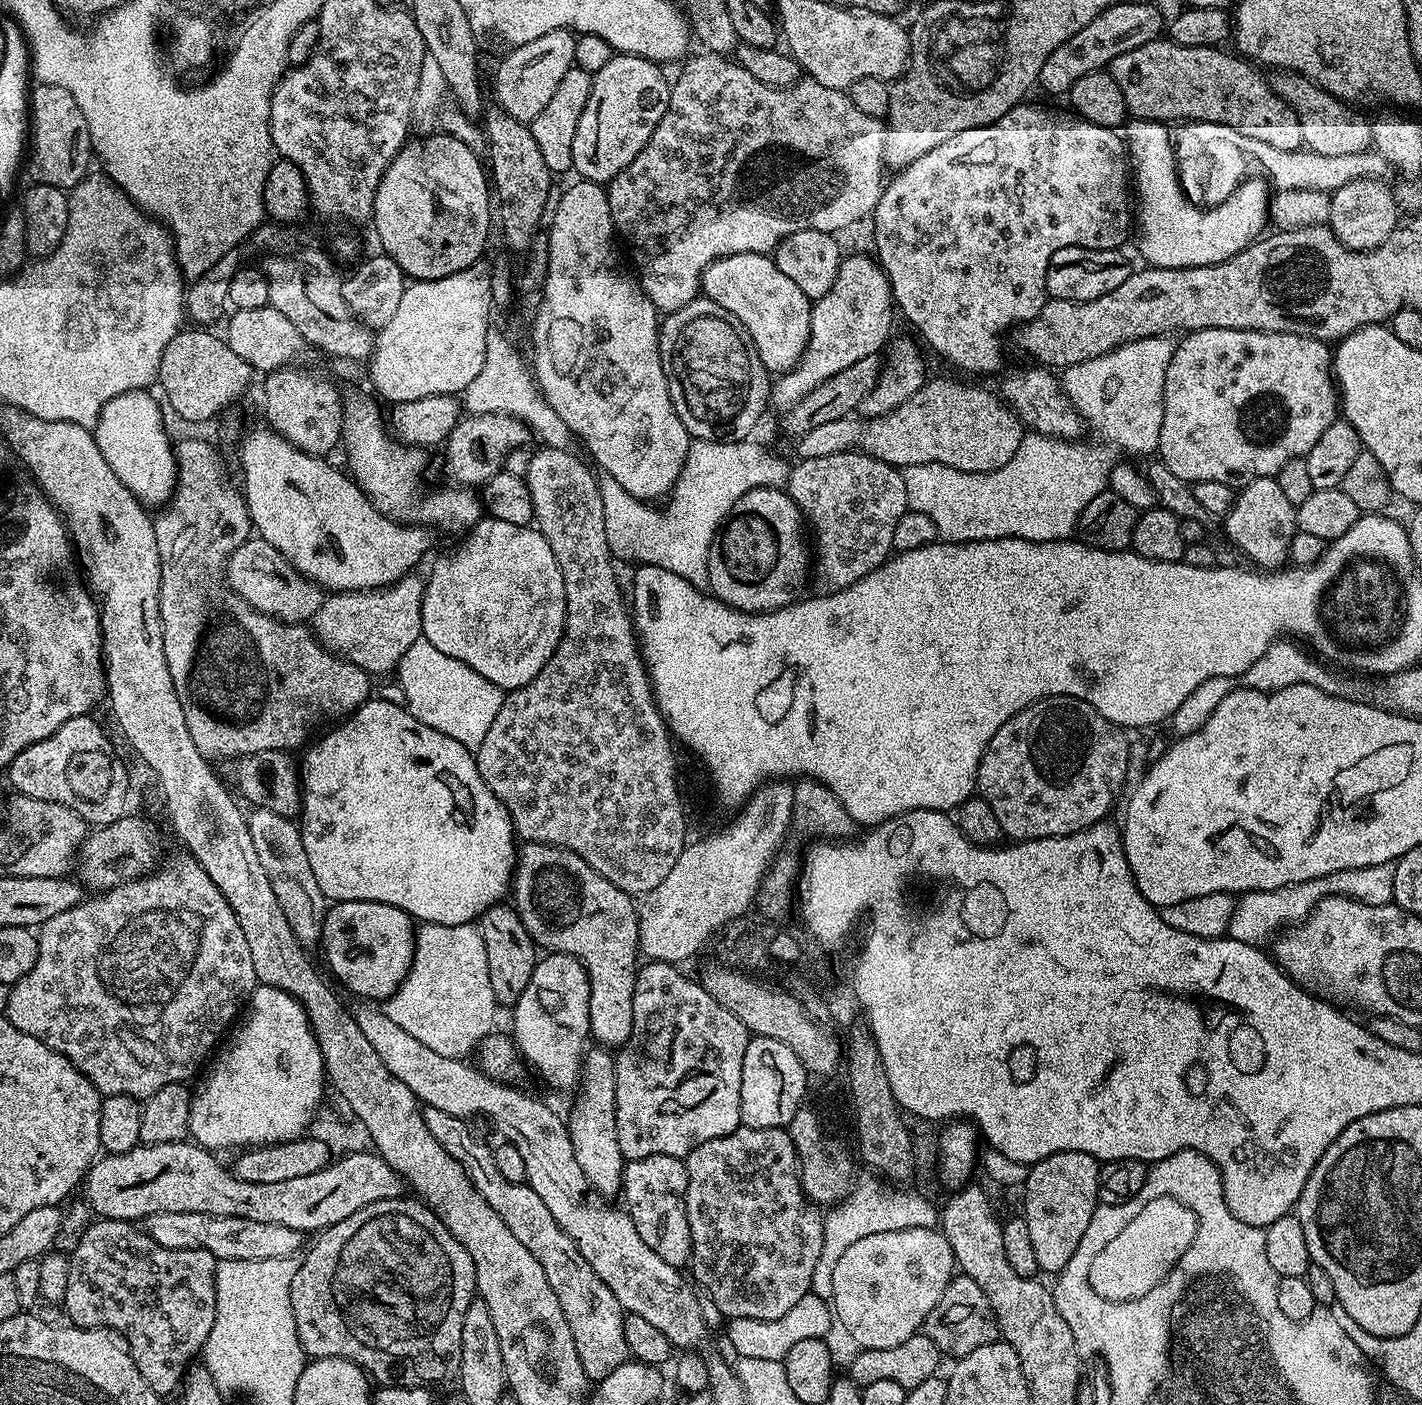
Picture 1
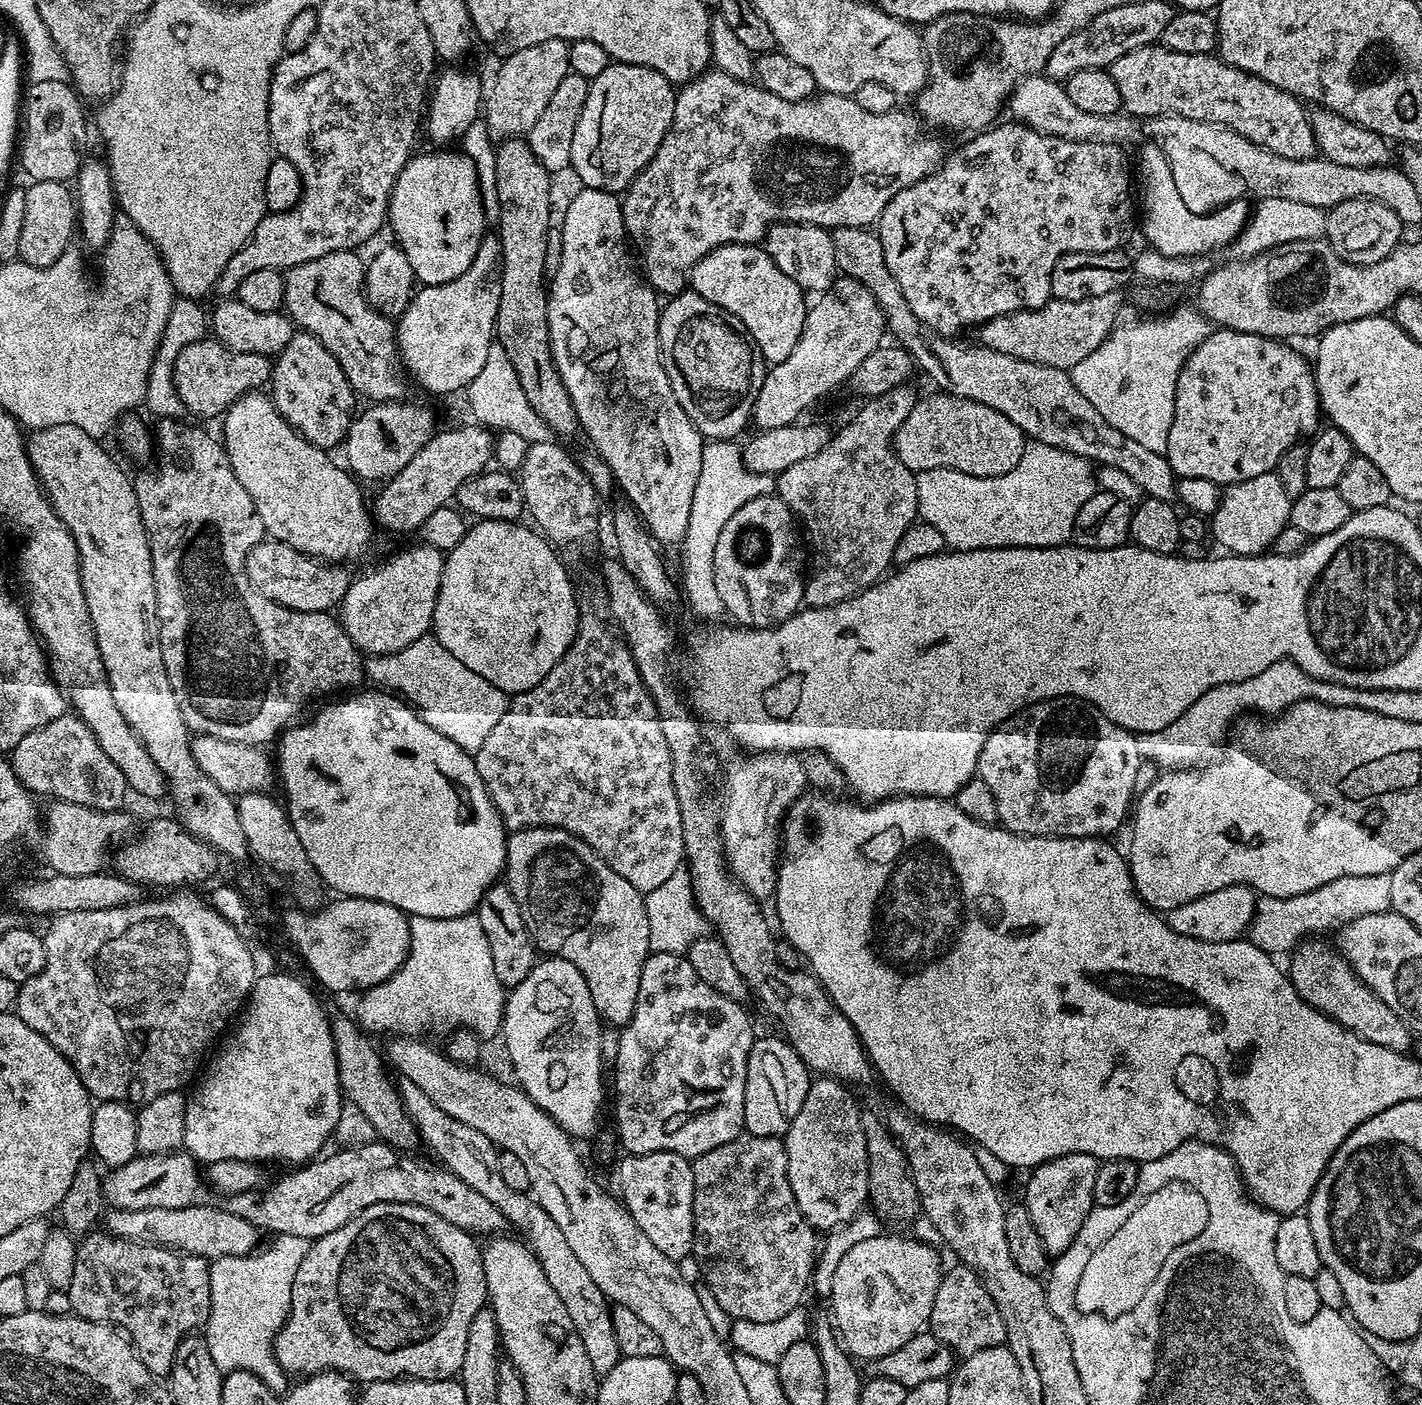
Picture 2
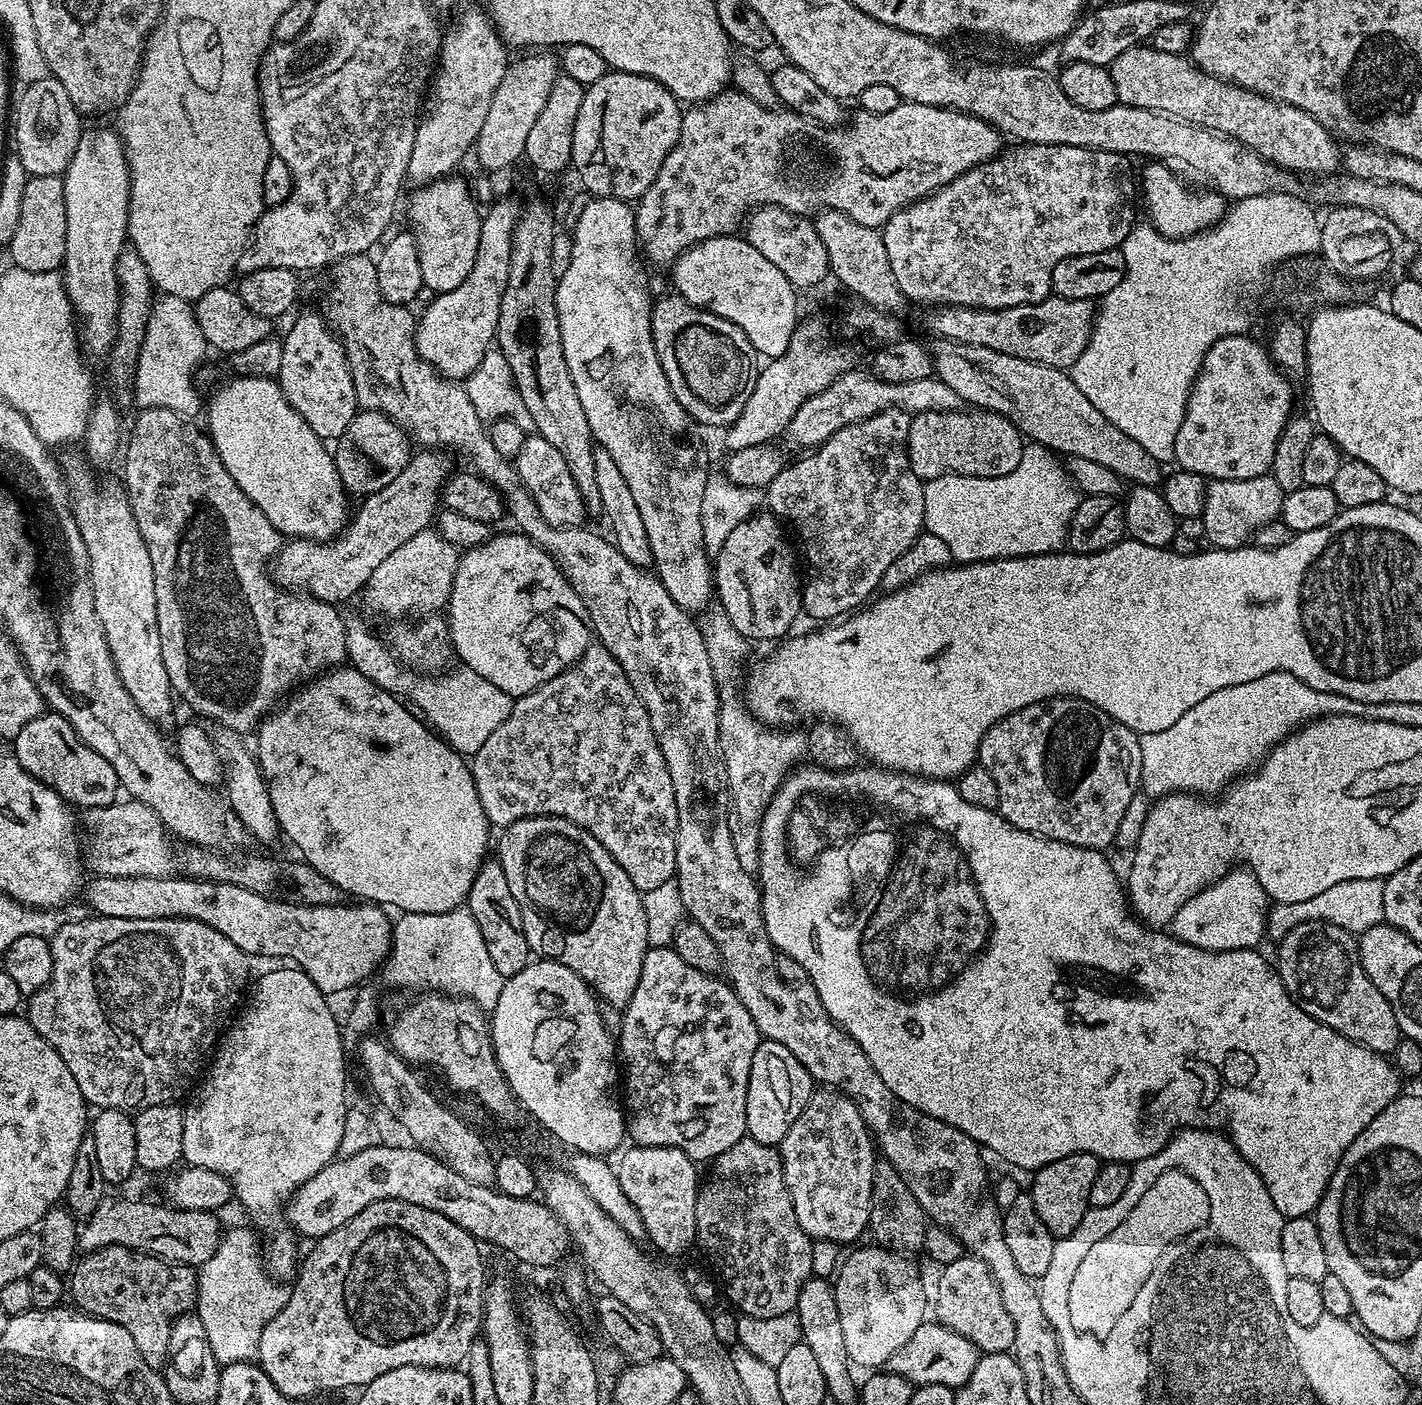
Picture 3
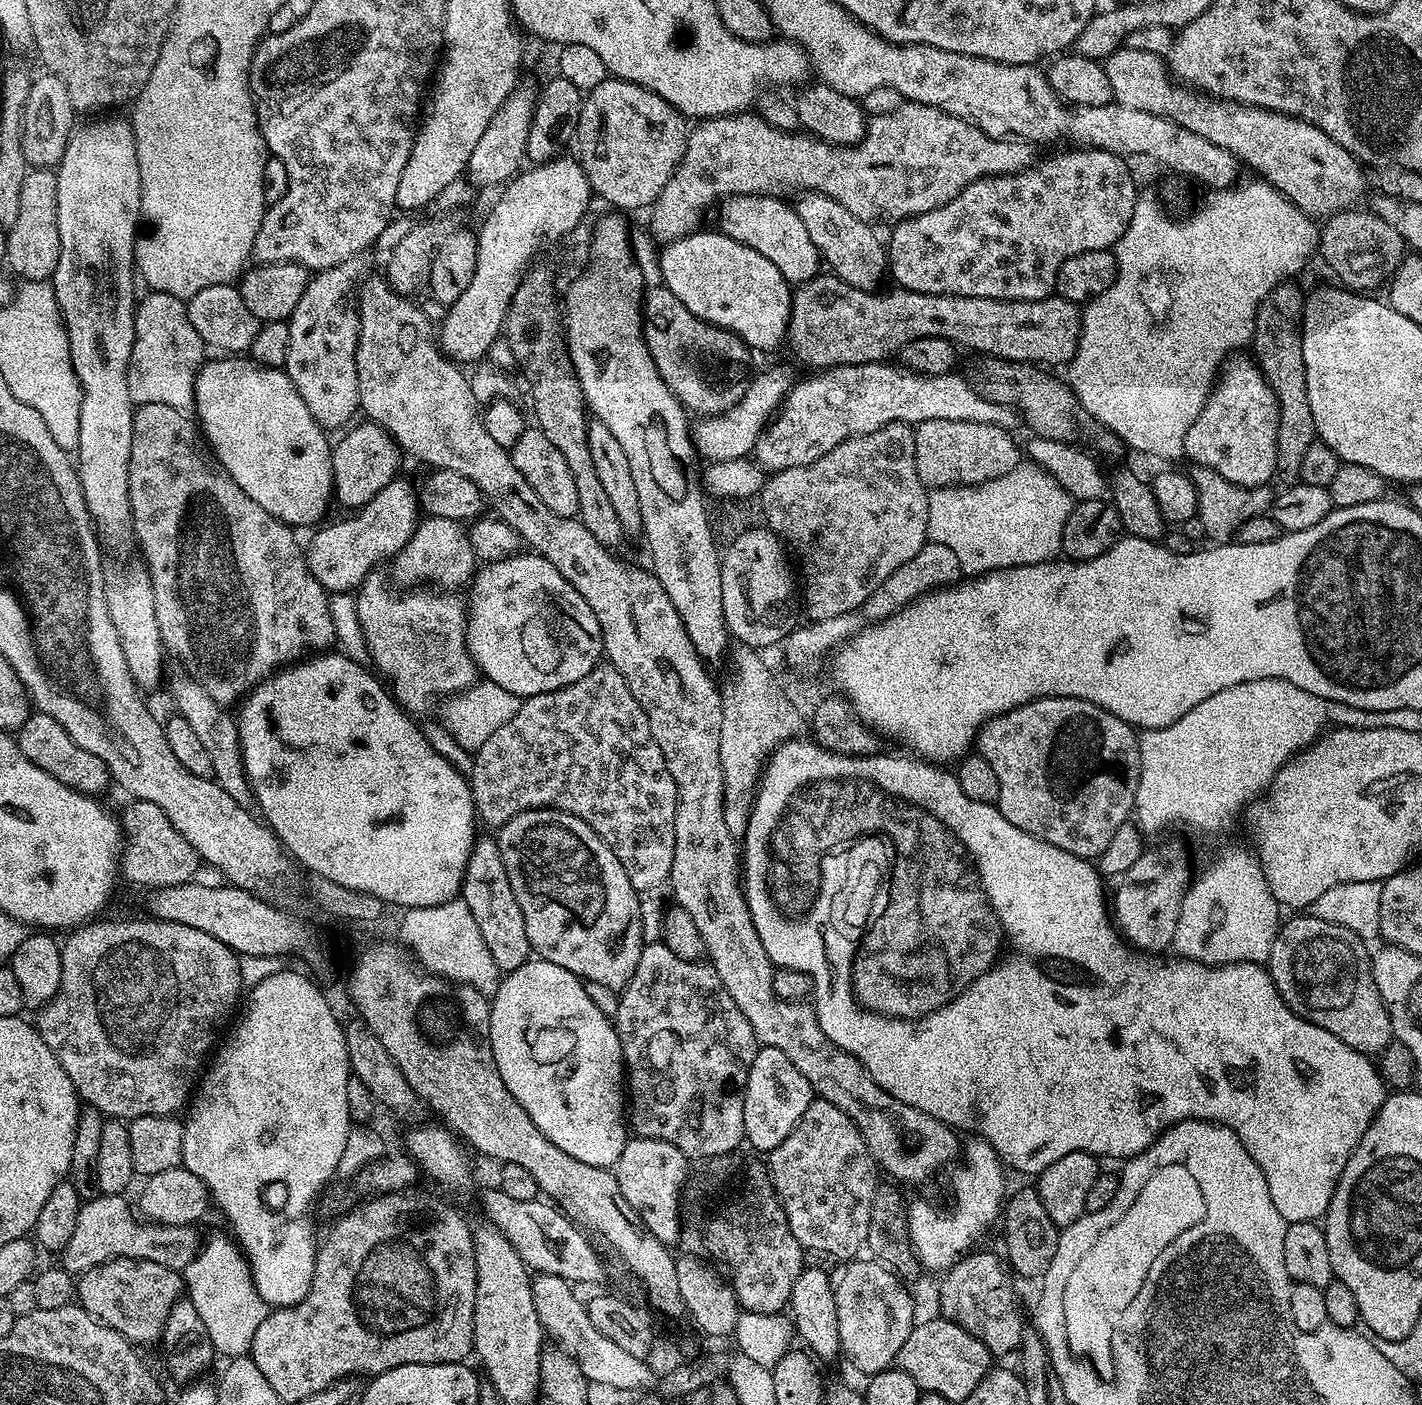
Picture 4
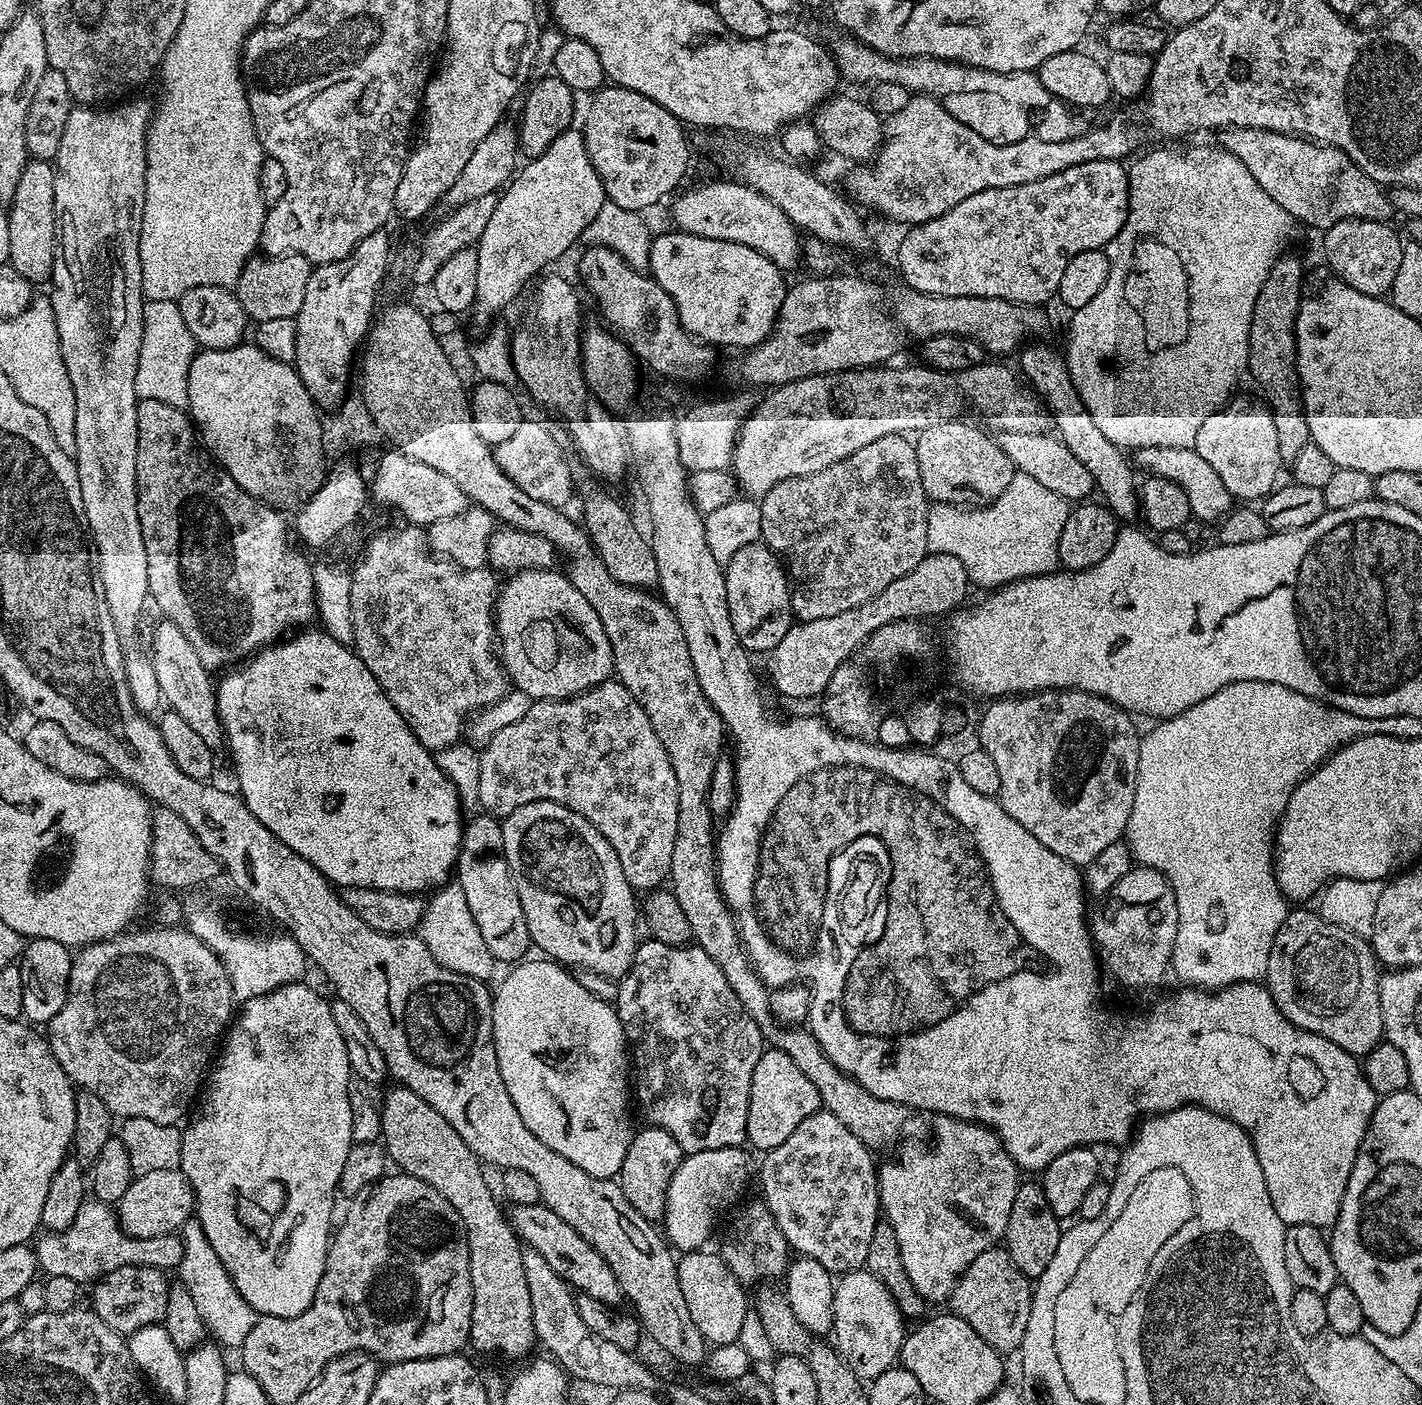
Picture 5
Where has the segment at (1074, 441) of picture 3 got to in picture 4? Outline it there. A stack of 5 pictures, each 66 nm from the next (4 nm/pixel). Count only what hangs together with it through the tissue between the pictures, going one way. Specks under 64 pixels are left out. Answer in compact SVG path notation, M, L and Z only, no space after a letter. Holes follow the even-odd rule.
M988 358L983 361L974 384L977 389L983 390L994 402L1007 404L1010 408L1015 408L1019 419L1024 420L1033 428L1035 435L1042 440L1062 440L1071 441L1072 435L1081 428L1088 432L1093 428L1091 447L1095 449L1101 457L1120 456L1126 452L1124 441L1103 426L1094 427L1084 407L1072 392L1071 387L1063 379L1055 380L1051 376L1051 371L1041 370L1027 362L1017 362L1015 360L998 360Z

